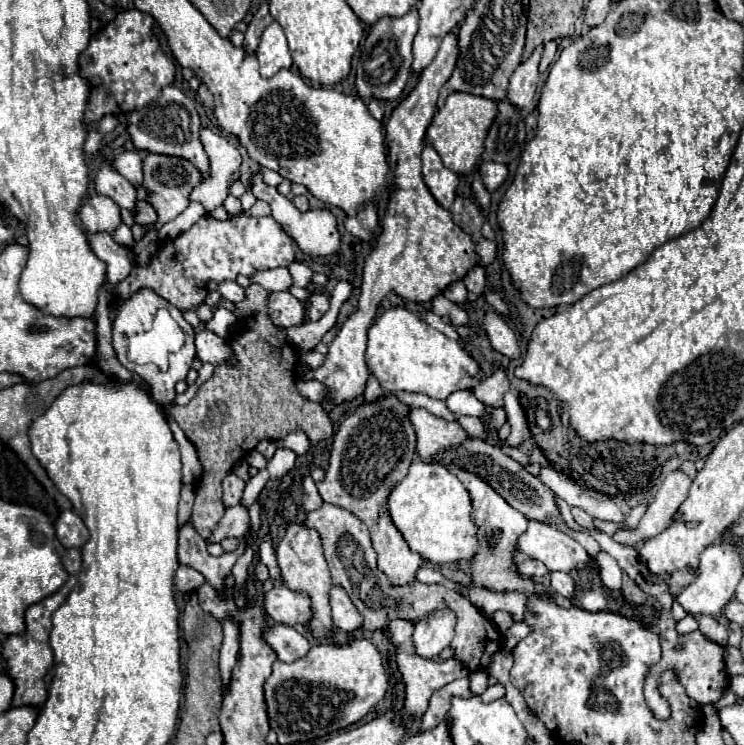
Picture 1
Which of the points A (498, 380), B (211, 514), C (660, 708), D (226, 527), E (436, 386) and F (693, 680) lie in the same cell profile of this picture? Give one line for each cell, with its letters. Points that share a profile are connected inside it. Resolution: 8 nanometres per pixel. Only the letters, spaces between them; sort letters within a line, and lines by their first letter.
A
B
C F
D
E

